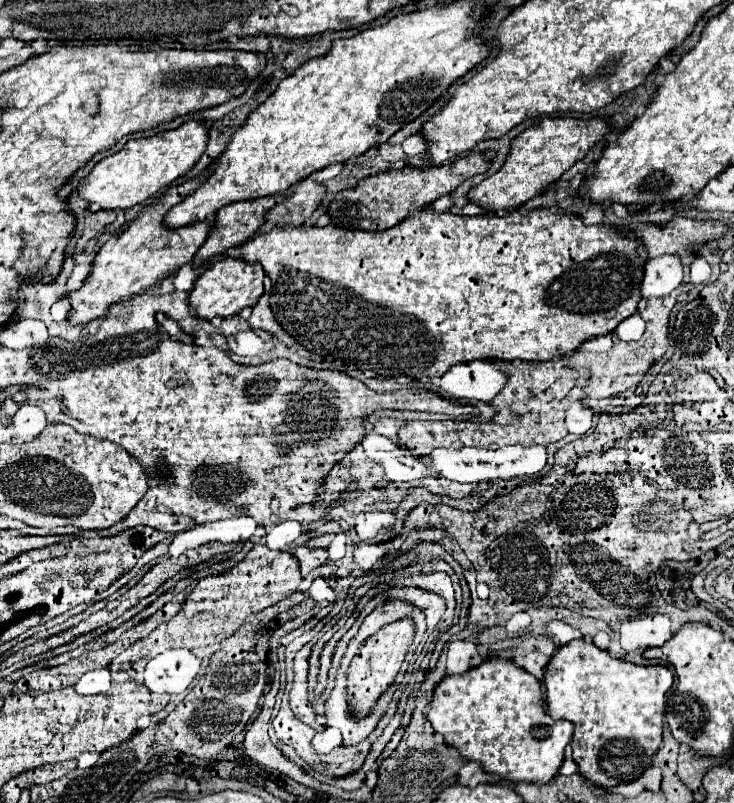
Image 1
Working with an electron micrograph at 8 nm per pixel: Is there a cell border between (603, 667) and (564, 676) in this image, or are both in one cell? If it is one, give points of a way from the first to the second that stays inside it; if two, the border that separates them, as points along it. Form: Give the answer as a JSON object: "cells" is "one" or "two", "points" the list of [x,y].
{"cells":"one","points":[[583,670]]}

